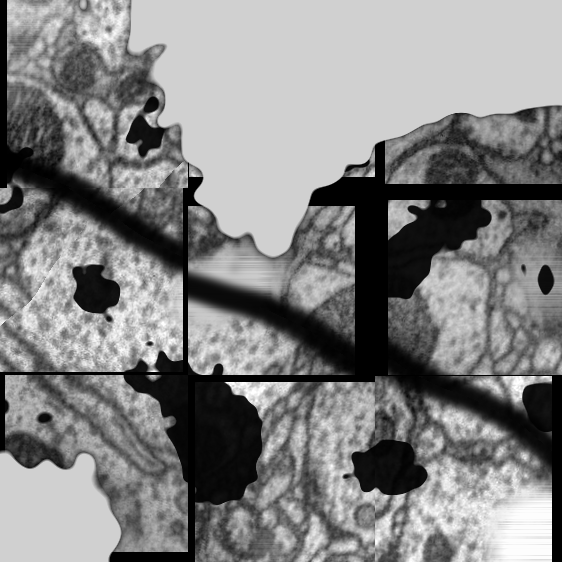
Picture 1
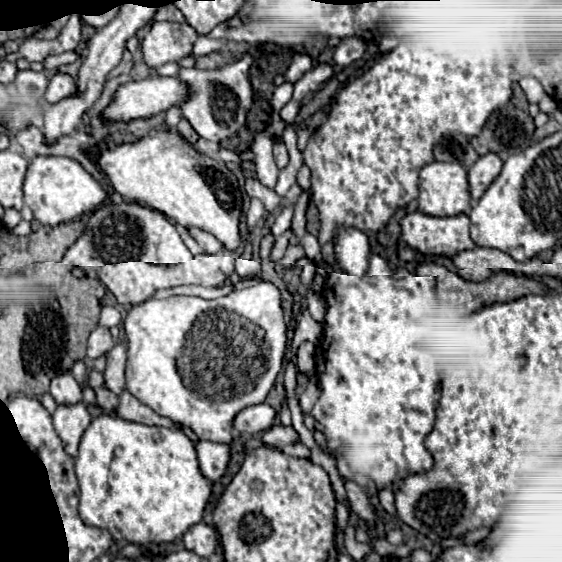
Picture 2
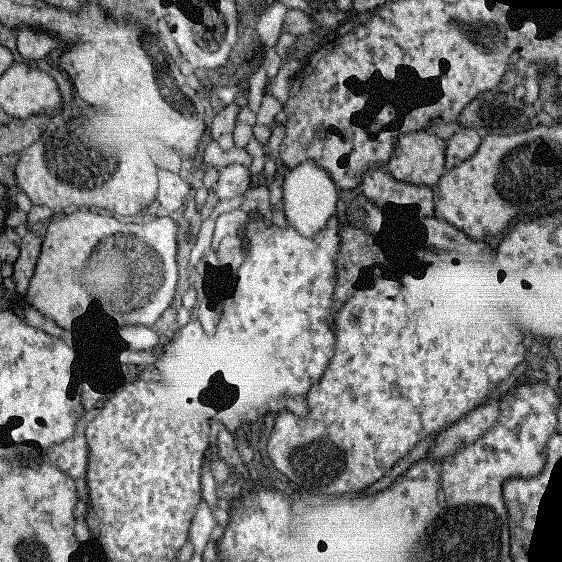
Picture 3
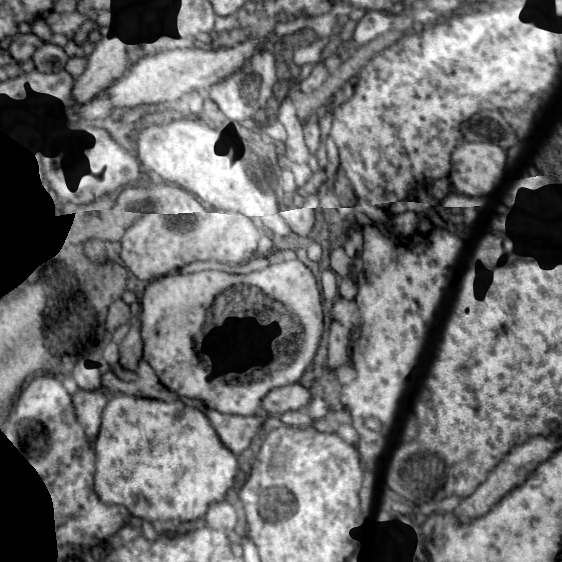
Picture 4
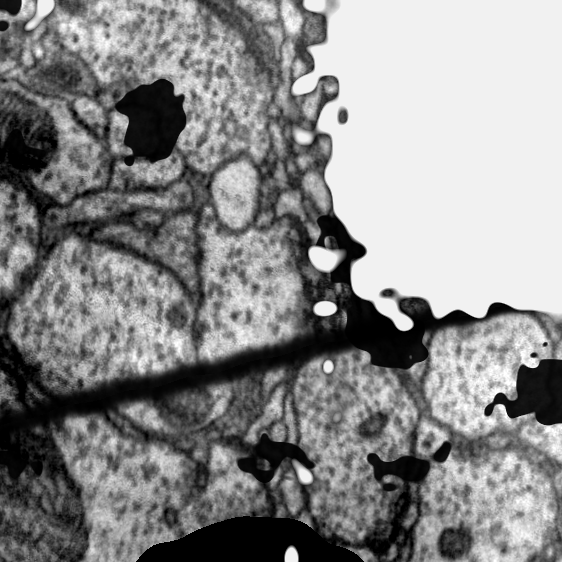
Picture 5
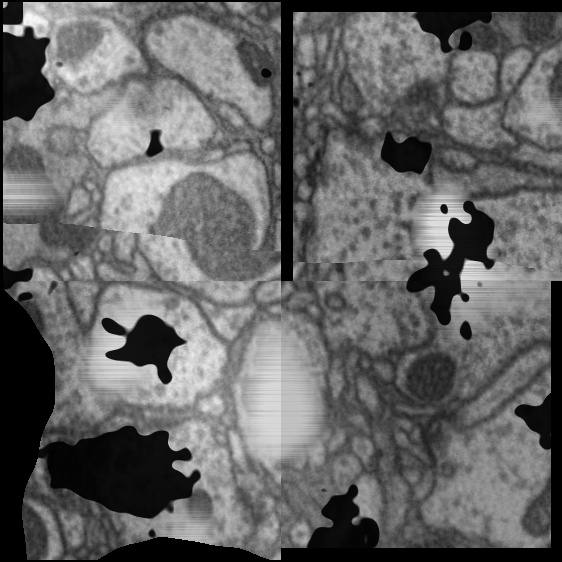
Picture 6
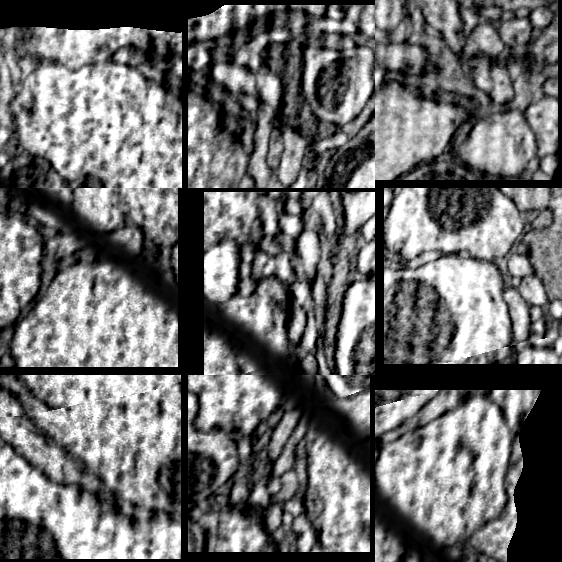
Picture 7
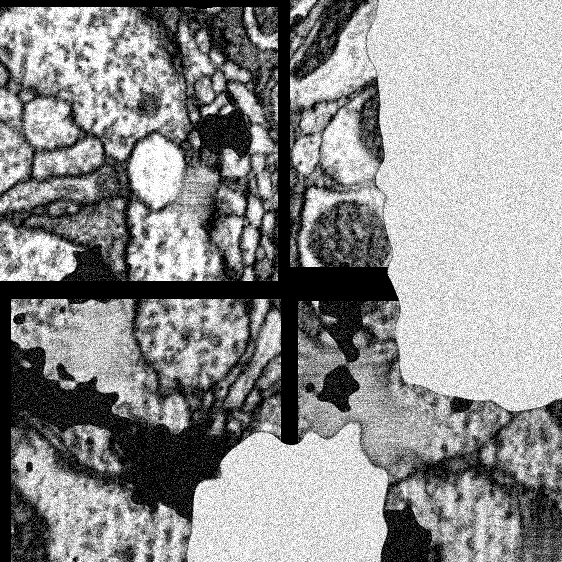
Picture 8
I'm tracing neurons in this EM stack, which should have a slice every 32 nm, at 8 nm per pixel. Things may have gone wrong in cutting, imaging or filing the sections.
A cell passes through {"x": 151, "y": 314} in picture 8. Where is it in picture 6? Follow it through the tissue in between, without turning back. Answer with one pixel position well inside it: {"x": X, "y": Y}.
{"x": 371, "y": 240}

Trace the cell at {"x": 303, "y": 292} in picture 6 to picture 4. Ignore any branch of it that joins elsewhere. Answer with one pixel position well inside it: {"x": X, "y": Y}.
{"x": 329, "y": 424}

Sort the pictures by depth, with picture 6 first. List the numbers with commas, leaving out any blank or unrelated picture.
6, 4, 1, 2, 7, 5, 3, 8

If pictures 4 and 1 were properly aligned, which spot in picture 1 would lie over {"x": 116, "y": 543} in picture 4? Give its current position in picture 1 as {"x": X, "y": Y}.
{"x": 532, "y": 464}

